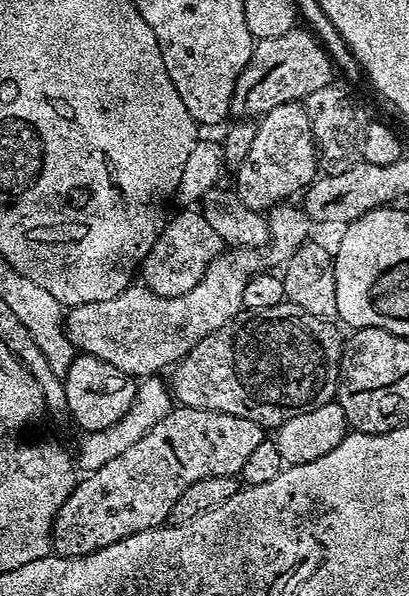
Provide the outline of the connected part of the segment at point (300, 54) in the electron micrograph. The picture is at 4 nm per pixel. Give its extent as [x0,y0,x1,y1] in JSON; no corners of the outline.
[228,29,334,119]

